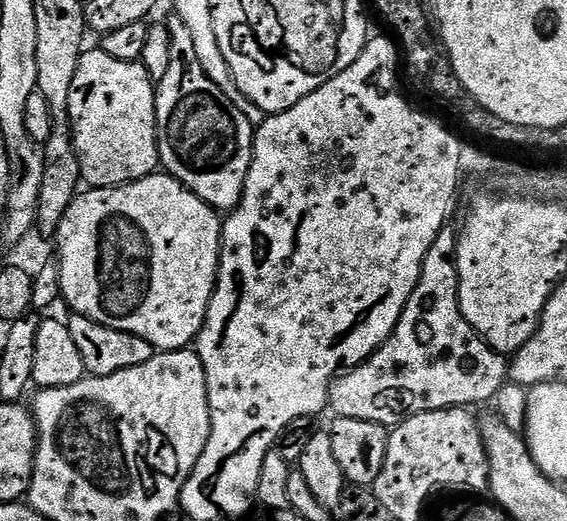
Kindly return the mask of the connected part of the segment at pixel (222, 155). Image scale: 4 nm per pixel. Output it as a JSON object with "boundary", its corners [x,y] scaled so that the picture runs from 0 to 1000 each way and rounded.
{"boundary":[[[312,31],[291,42],[302,83],[298,84],[298,138],[280,159],[273,175],[273,251],[280,255],[280,309],[286,324],[319,351],[333,369],[346,372],[358,388],[367,388],[381,407],[406,407],[422,393],[436,332],[443,326],[446,284],[450,282],[451,244],[432,230],[427,209],[409,190],[390,177],[376,154],[354,131],[354,115],[347,115],[347,90],[340,84],[340,69],[333,54],[326,54],[326,38]]]}

